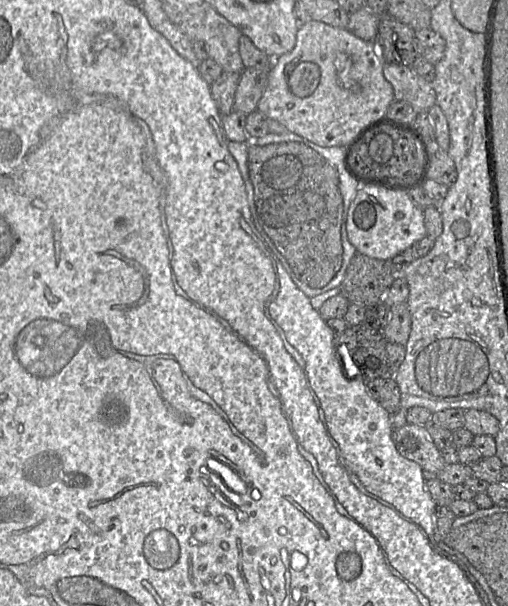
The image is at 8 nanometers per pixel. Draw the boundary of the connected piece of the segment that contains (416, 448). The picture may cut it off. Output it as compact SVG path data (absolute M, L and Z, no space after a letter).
M407 423L399 428L393 427L392 439L403 457L416 462L423 469L437 474L445 467L441 452L429 437L425 425Z

